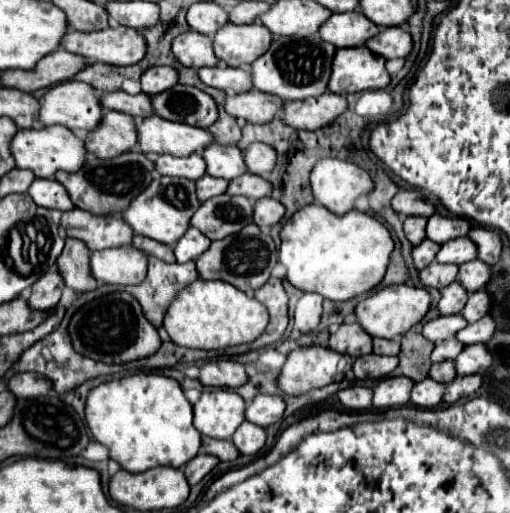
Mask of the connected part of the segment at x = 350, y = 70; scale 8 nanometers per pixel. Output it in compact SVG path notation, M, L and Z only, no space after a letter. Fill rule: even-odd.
M367 47L337 49L331 65L329 91L331 93L357 93L365 89L385 89L389 73L385 59L375 57Z

